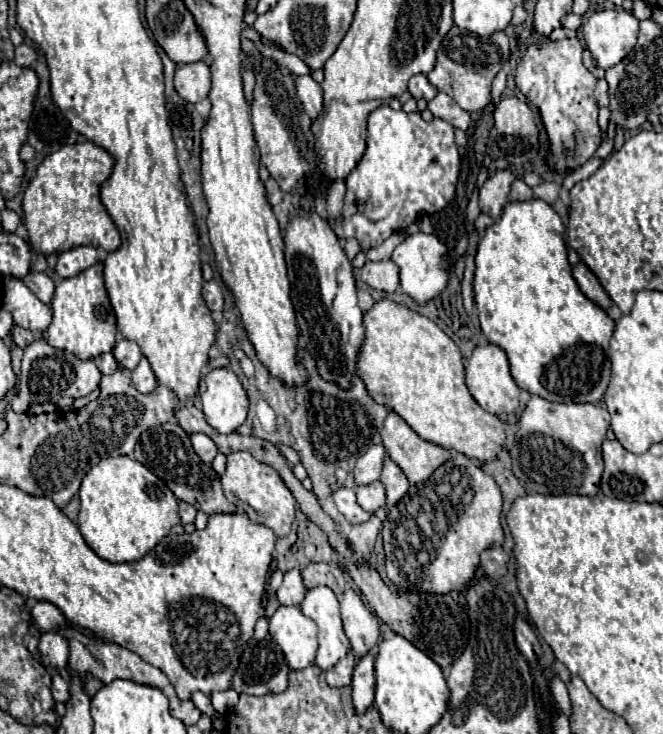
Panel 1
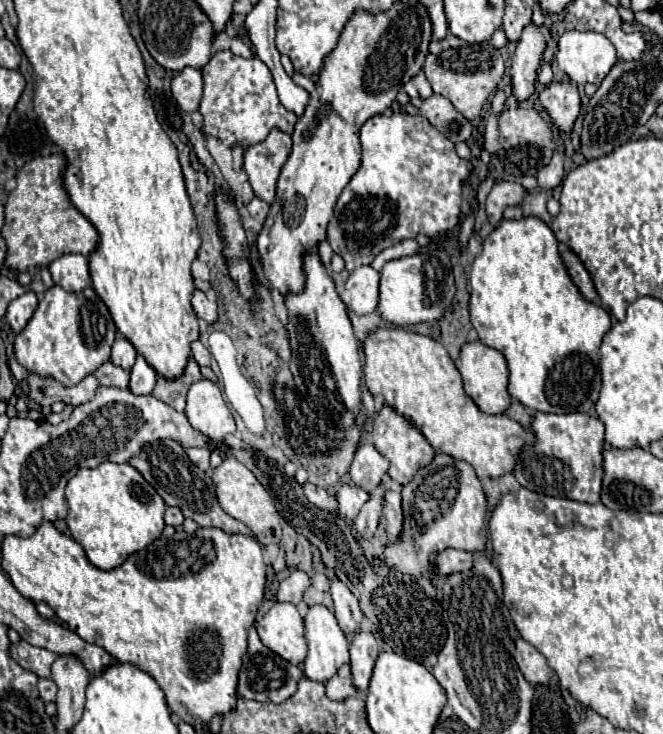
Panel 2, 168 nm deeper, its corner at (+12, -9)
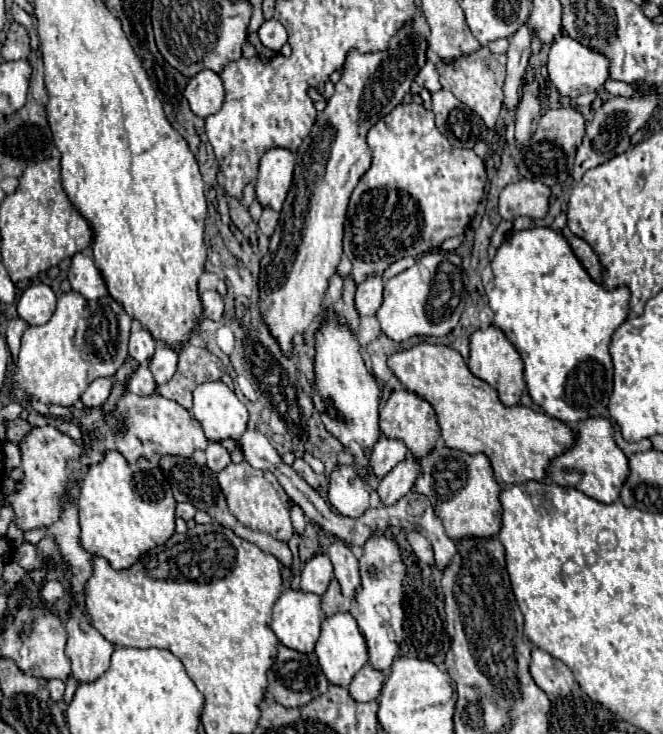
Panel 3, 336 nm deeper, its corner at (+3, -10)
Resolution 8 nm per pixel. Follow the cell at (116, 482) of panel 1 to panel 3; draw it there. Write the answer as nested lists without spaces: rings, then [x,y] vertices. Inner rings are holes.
[[[115,450],[107,452],[101,464],[87,470],[77,506],[81,546],[89,554],[103,556],[115,570],[133,566],[141,554],[165,544],[175,532],[175,498],[159,466],[143,458],[129,464]]]

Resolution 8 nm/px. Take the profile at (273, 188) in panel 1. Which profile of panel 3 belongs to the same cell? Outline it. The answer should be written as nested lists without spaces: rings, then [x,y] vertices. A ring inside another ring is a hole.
[[[265,208],[263,214],[261,214],[261,218],[259,218],[259,228],[263,230],[263,234],[271,236],[273,230],[275,230],[275,226],[277,226],[277,220],[279,220],[279,214],[275,210],[271,210],[271,208]]]

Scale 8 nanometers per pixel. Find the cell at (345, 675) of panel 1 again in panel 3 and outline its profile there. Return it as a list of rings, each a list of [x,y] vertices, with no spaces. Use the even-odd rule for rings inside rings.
[[[367,664],[351,680],[349,696],[353,696],[353,700],[357,700],[357,702],[371,702],[371,700],[375,700],[379,696],[383,680],[385,680],[385,676],[381,672],[377,672],[377,670],[373,670]]]

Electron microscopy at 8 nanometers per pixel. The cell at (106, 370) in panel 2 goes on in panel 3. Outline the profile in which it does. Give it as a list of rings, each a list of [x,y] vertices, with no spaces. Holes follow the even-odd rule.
[[[139,366],[137,372],[133,372],[133,376],[129,376],[129,384],[125,384],[125,388],[133,394],[151,394],[155,392],[155,382],[153,376],[149,372],[147,366]]]

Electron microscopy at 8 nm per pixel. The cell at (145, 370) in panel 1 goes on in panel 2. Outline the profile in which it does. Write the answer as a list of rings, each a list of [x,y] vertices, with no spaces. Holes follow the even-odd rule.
[[[138,355],[136,365],[132,367],[130,391],[134,395],[150,395],[156,385],[156,379],[158,379],[158,373],[154,371],[154,367],[148,365],[148,361],[142,355]]]

